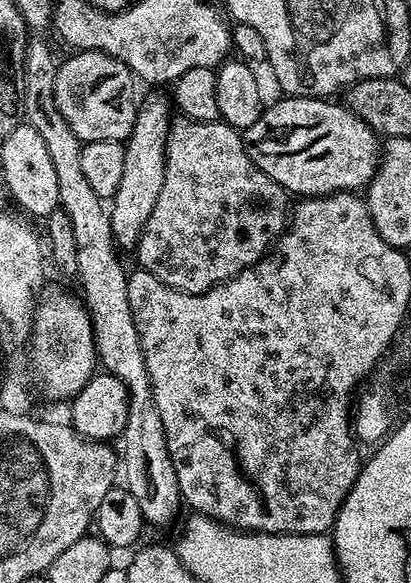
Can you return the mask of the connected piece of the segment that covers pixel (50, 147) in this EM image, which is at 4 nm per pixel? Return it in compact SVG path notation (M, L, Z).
M30 37L25 44L23 60L23 118L28 125L43 136L51 164L55 167L55 177L59 180L60 209L67 212L71 220L71 232L75 232L76 277L81 278L83 301L89 308L93 321L93 339L97 345L97 361L104 373L114 374L127 388L129 407L127 424L119 439L119 466L125 470L123 485L135 496L139 512L143 512L146 523L152 526L169 526L183 510L183 499L179 480L175 476L175 464L171 452L167 452L167 436L163 432L163 420L159 408L155 408L155 396L151 388L151 376L147 376L147 364L143 360L143 348L135 320L131 316L131 304L127 300L127 270L117 259L119 247L113 240L111 220L106 203L87 184L80 164L82 142L63 120L59 104L55 102L55 76L59 58L41 39Z

